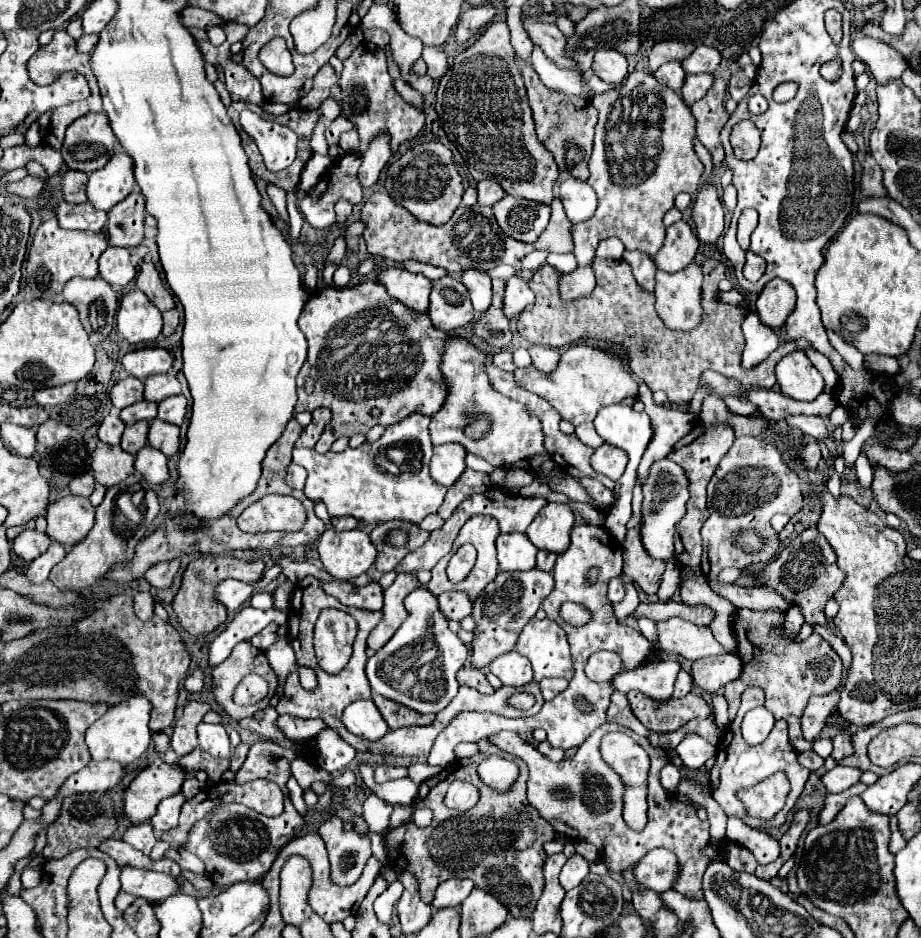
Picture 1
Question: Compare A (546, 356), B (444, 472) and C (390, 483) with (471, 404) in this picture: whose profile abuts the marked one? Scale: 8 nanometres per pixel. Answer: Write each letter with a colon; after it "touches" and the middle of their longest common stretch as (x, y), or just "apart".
A: apart
B: touches (453, 442)
C: touches (429, 432)

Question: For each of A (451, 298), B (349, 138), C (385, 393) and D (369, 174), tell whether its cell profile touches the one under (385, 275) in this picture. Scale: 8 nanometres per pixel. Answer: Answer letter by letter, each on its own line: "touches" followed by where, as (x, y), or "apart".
A: touches (428, 297)
B: apart
C: touches (396, 299)
D: apart

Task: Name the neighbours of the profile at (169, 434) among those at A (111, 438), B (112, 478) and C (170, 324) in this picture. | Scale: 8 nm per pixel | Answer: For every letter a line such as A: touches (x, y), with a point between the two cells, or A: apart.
A: apart
B: apart
C: apart

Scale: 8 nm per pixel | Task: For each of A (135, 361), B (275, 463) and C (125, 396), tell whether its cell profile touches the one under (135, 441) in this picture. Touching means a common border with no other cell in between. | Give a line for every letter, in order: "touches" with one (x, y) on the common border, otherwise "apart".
A: apart
B: apart
C: apart

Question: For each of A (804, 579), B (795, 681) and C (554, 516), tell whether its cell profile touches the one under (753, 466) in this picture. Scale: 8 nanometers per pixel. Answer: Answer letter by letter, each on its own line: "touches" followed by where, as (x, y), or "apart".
A: touches (776, 592)
B: touches (760, 610)
C: apart

